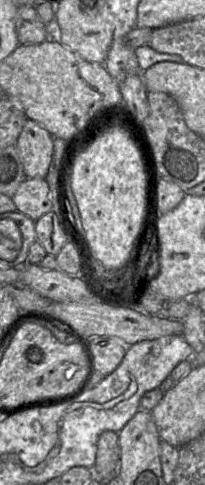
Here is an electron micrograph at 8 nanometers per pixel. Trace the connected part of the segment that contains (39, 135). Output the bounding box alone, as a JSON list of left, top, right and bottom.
[16,120,54,178]

